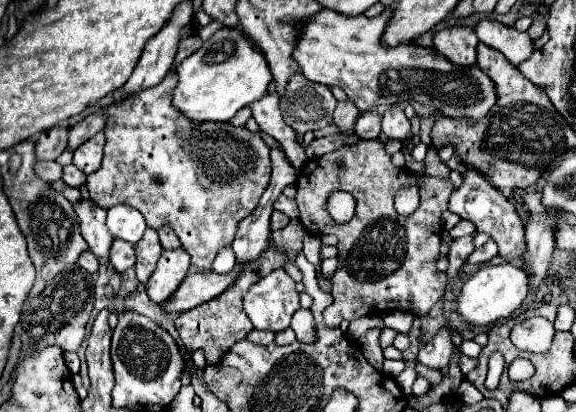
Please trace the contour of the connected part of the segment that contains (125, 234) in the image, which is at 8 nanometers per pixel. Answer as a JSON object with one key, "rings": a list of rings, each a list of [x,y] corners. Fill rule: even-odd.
{"rings":[[[117,204],[107,210],[107,228],[115,238],[137,244],[147,230],[147,224],[137,208],[129,204]]]}

